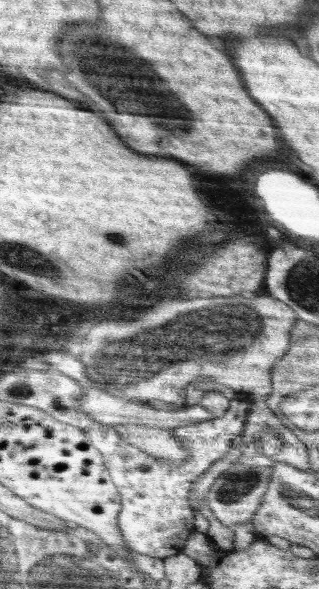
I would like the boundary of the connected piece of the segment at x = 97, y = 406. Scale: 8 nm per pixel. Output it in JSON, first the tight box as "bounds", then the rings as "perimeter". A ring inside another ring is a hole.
{"bounds":[78,388,213,428],"perimeter":[[[87,388],[83,400],[78,402],[78,408],[82,412],[91,414],[96,422],[105,425],[115,425],[117,422],[135,422],[135,424],[145,424],[145,426],[163,426],[163,428],[175,428],[175,426],[185,426],[189,422],[202,422],[203,420],[213,420],[209,412],[191,412],[191,407],[179,412],[169,412],[169,410],[157,410],[153,406],[143,406],[143,404],[131,404],[129,400],[115,398],[111,394]]]}

